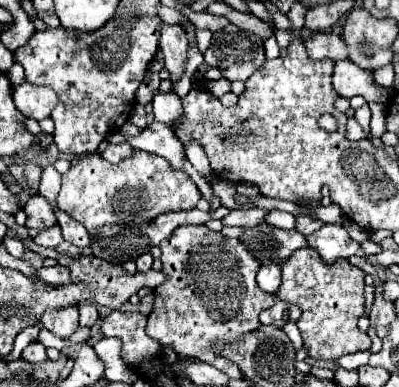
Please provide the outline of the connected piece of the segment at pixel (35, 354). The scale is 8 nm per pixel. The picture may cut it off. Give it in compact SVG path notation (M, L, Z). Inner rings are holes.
M31 343L29 347L25 347L23 353L21 353L21 357L23 357L25 361L29 361L29 363L41 363L41 361L47 359L45 347L43 347L41 343Z

